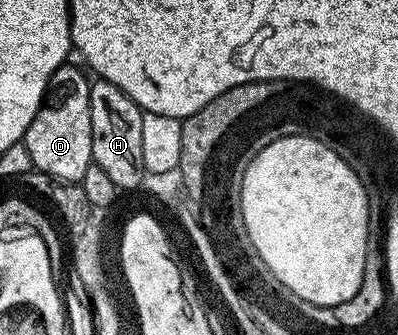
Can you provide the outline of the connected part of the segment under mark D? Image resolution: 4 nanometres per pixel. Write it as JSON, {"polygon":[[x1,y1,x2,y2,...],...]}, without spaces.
{"polygon":[[70,62,61,64,56,74,52,74,48,89,50,101,39,108,24,137,33,167,42,171,43,177,59,182,80,182,92,163,91,81,86,80,85,71,82,73,72,65]]}

